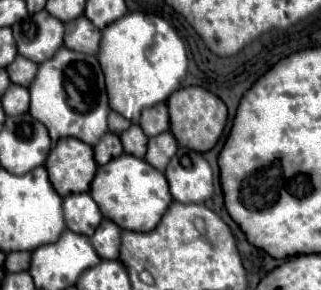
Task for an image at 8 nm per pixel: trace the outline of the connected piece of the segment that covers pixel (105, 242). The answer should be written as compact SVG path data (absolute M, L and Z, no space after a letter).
M103 219L97 227L95 235L91 237L91 243L101 259L117 259L119 257L119 245L121 245L121 229L113 225L113 221Z

